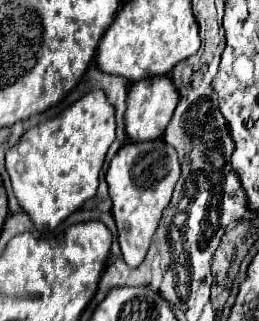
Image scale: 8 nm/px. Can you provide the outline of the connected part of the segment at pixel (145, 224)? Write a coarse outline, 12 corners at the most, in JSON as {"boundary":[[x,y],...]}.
{"boundary":[[163,139],[125,143],[107,171],[129,267],[143,263],[181,167]]}

